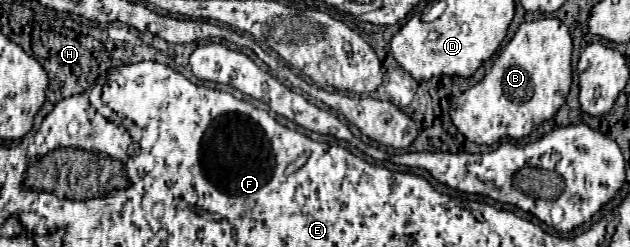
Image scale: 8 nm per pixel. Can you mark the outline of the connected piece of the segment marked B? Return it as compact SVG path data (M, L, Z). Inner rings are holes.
M542 17L536 21L520 23L516 35L494 59L492 69L482 77L482 81L478 81L474 87L466 89L464 93L452 99L452 107L450 107L452 123L468 141L478 145L492 145L494 141L500 141L502 137L508 135L508 127L512 123L516 123L516 139L526 137L536 125L552 119L554 113L566 101L566 95L572 83L570 59L572 59L572 37L568 33L568 27L560 19Z

